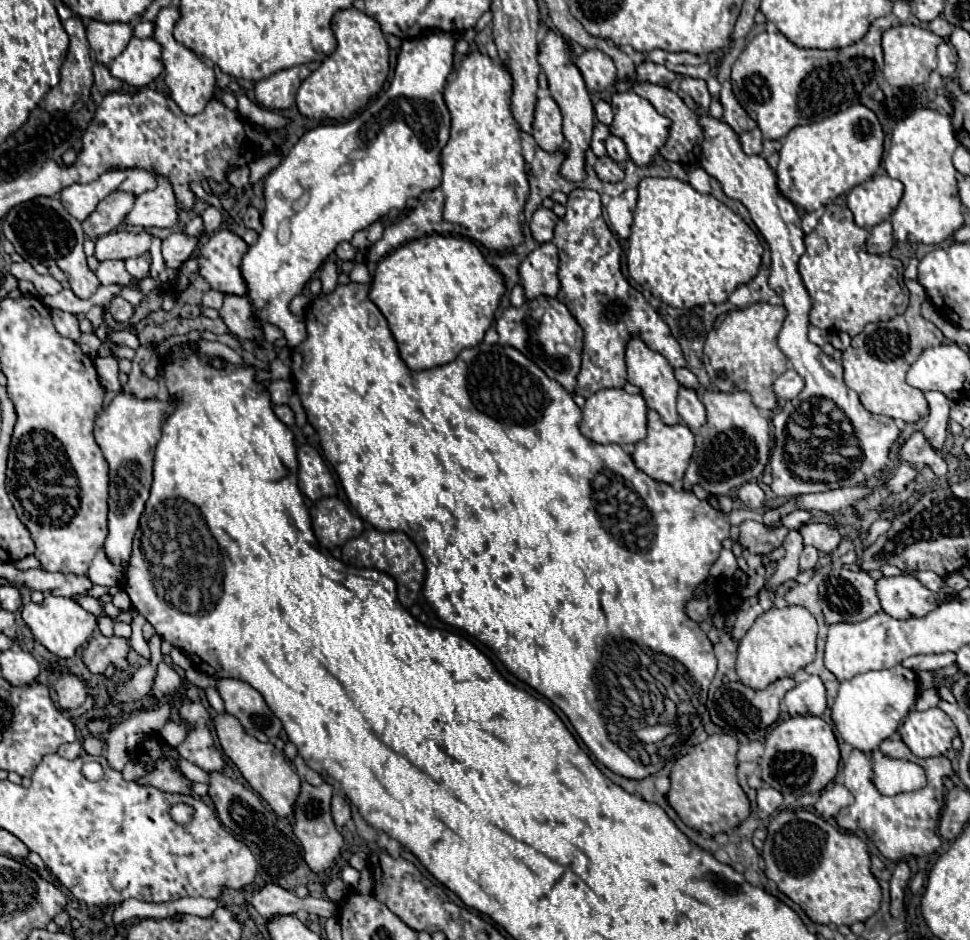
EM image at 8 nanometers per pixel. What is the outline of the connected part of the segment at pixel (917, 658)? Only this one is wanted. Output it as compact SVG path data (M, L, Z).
M942 653L942 655L914 655L902 661L904 667L912 671L928 671L928 669L940 669L954 663L954 653Z

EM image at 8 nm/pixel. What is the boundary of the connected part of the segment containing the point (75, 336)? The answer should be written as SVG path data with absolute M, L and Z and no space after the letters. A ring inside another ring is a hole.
M50 309L50 315L52 315L56 331L62 337L68 337L72 341L80 339L80 321L74 313L66 313L66 311L60 311L60 309Z

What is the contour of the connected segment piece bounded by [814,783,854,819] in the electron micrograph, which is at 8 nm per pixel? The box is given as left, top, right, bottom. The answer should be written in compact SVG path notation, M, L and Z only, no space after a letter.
M832 783L830 789L824 789L820 799L816 801L814 809L824 817L824 819L832 819L842 807L850 805L854 801L854 797L850 795L850 791L844 785Z

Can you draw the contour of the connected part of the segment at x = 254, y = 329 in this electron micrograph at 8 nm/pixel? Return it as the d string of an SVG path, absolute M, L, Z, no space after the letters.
M224 295L224 303L218 313L232 335L242 337L242 339L258 339L262 335L260 321L252 319L254 311L244 297Z

